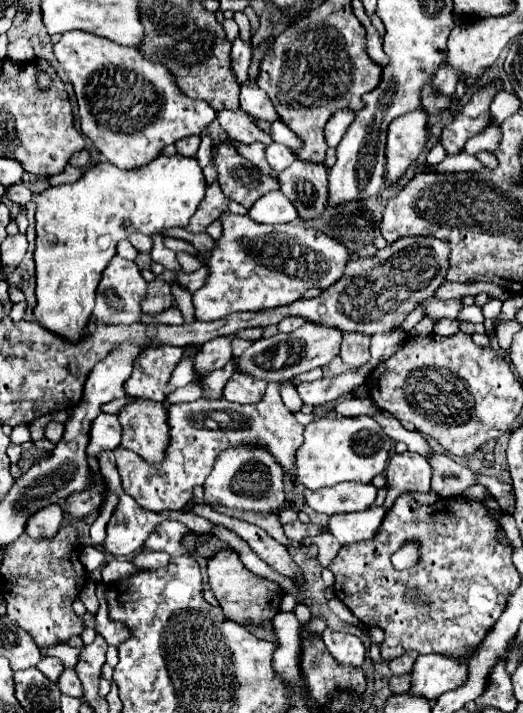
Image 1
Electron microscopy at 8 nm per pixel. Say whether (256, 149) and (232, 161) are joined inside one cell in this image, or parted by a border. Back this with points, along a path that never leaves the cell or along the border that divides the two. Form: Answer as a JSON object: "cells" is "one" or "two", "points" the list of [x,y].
{"cells":"two","points":[[228,140],[242,158],[249,160],[249,163],[255,164],[265,175],[273,175]]}

